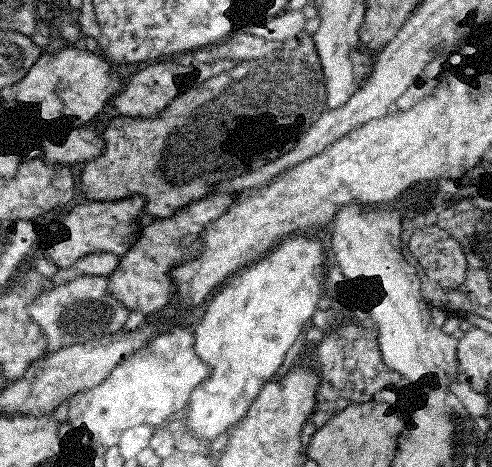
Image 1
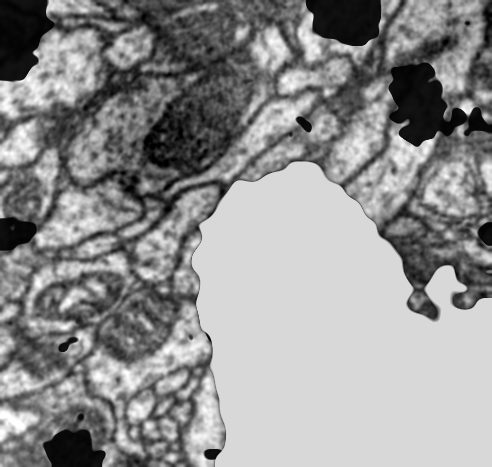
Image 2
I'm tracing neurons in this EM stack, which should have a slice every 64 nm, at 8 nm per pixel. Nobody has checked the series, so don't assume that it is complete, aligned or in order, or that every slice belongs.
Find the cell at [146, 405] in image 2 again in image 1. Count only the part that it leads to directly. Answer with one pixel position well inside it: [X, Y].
[135, 439]

